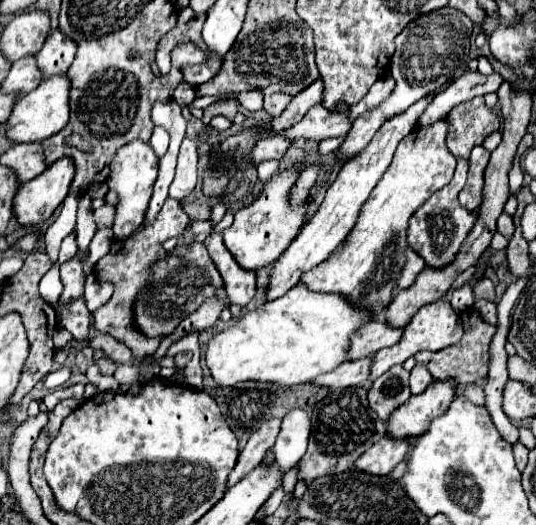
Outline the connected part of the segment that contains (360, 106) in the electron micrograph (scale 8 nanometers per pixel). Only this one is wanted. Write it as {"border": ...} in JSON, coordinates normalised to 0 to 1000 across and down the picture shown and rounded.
{"border":[[[728,145],[720,149],[709,149],[705,156],[698,156],[698,164],[690,168],[690,175],[675,187],[675,194],[668,194],[660,202],[660,210],[653,206],[653,225],[660,229],[664,221],[679,217],[683,210],[694,210],[698,202],[705,202],[705,194],[713,194],[716,187],[728,183],[728,171],[735,171],[735,152]]]}

